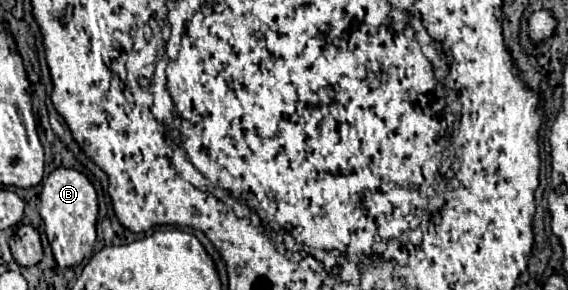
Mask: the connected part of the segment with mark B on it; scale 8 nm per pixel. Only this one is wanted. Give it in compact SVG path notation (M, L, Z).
M57 168L43 180L43 190L39 196L41 218L45 222L45 232L51 242L55 260L61 268L77 266L93 252L95 244L95 224L97 224L97 190L83 172L71 168Z

